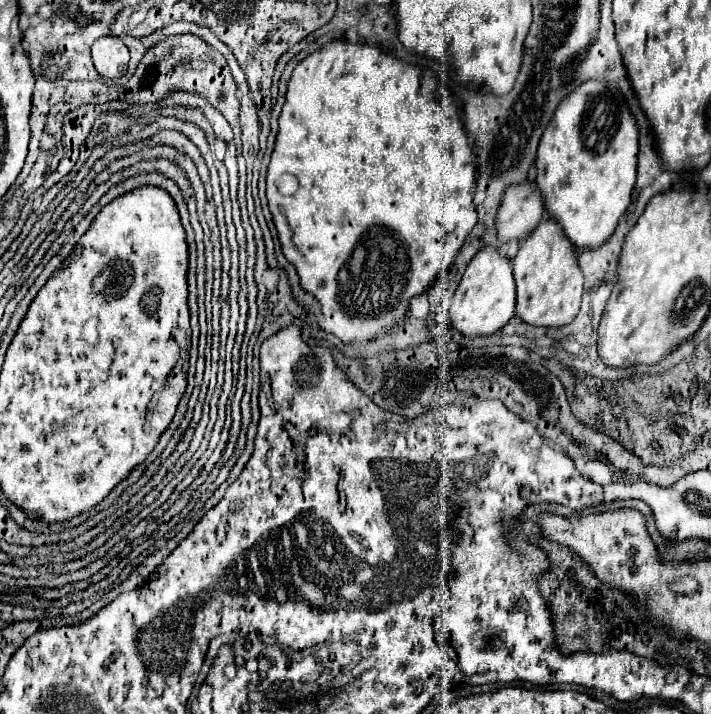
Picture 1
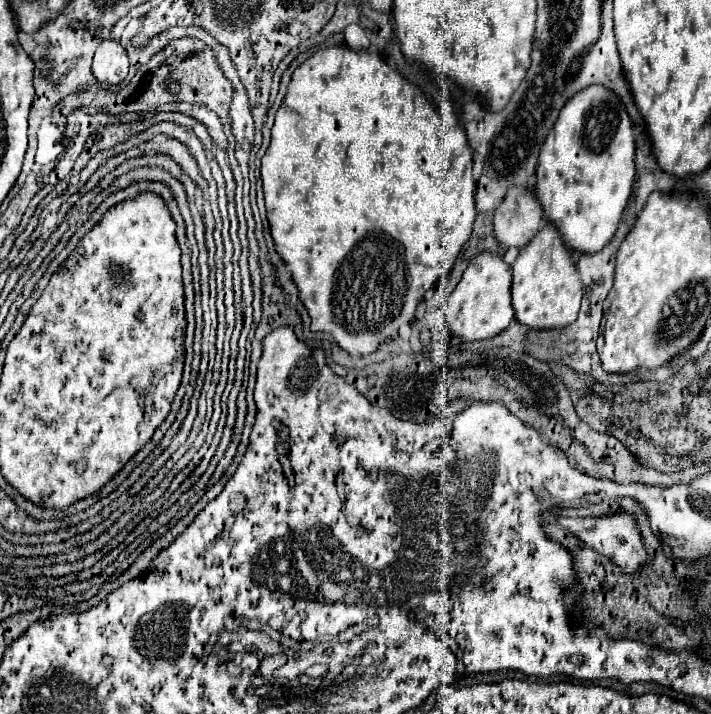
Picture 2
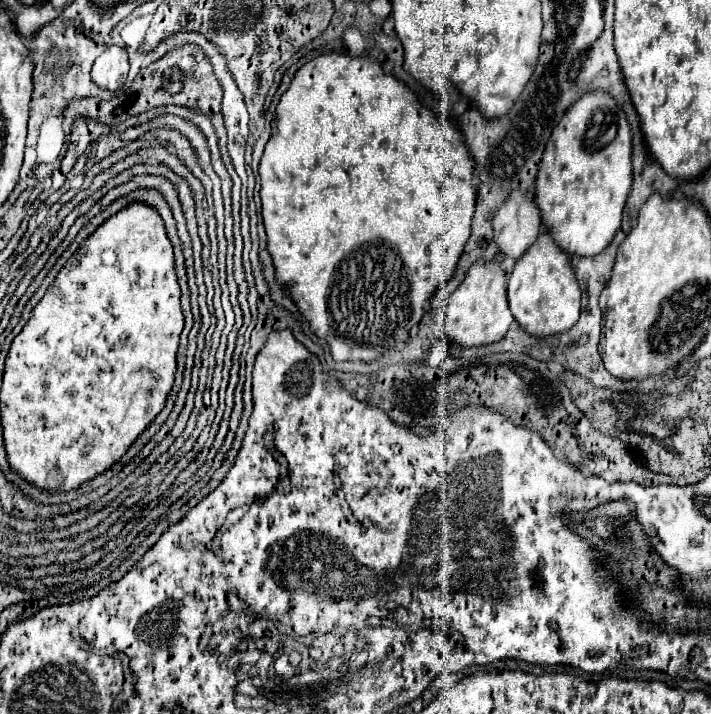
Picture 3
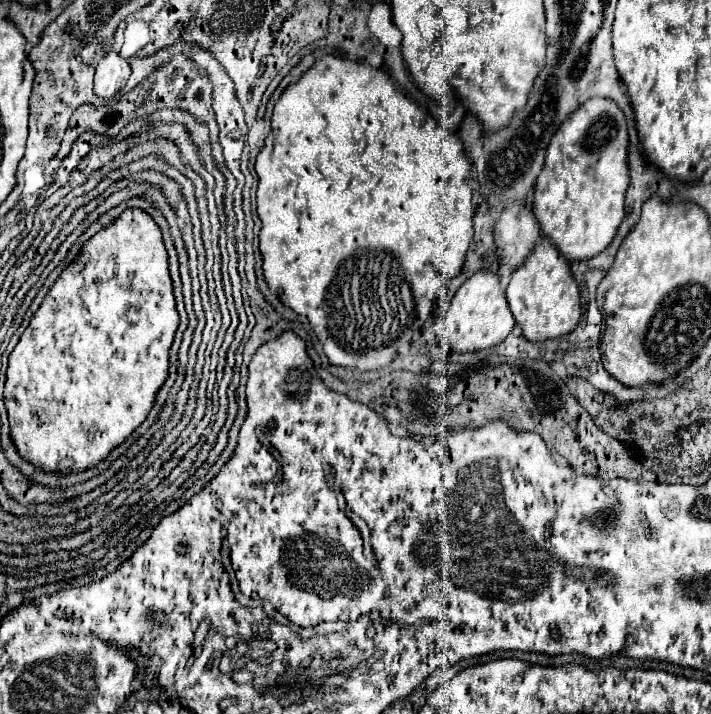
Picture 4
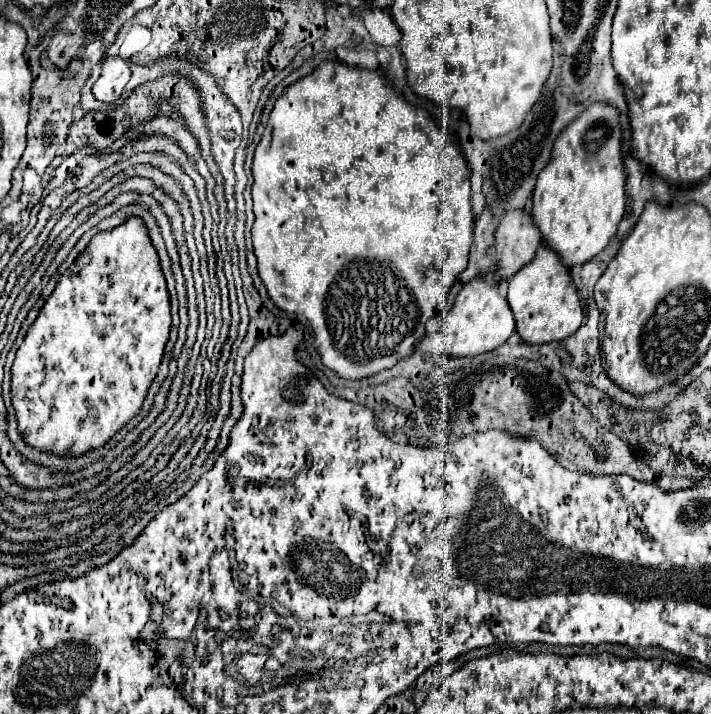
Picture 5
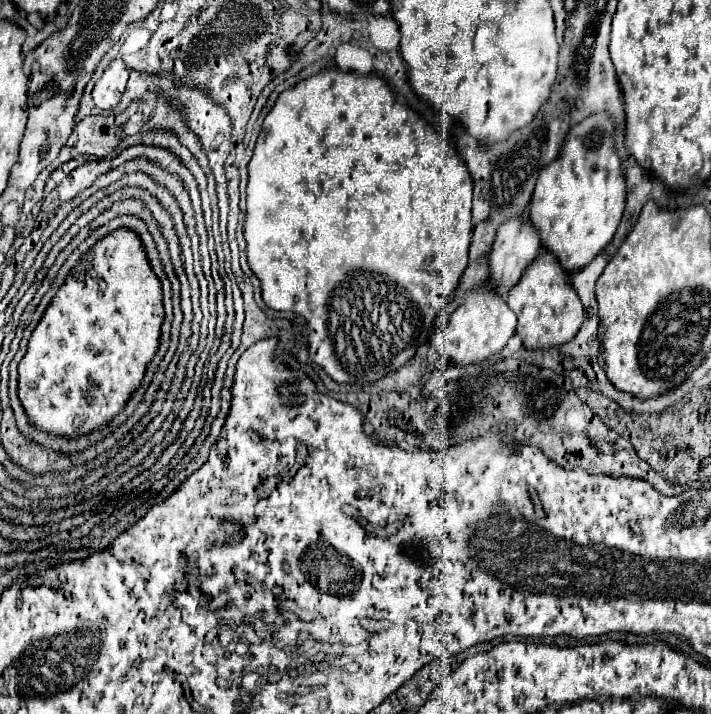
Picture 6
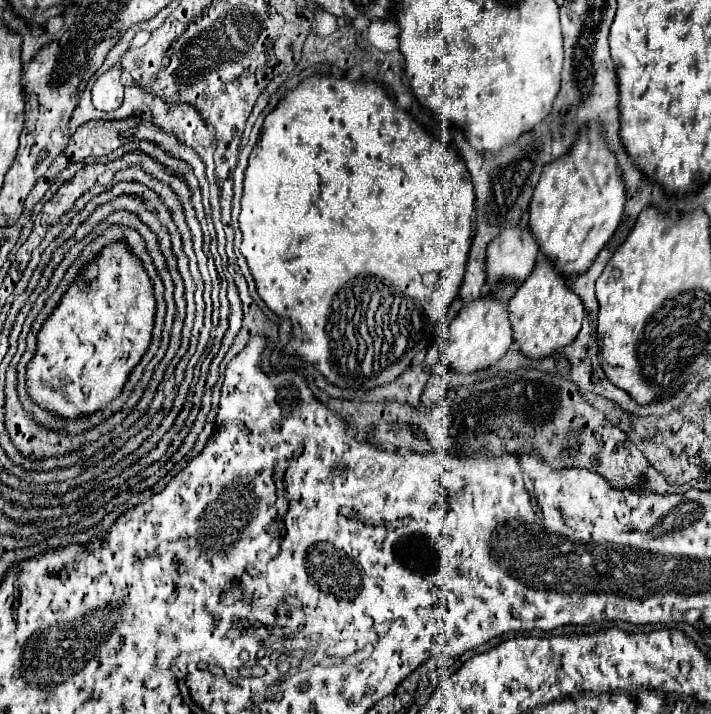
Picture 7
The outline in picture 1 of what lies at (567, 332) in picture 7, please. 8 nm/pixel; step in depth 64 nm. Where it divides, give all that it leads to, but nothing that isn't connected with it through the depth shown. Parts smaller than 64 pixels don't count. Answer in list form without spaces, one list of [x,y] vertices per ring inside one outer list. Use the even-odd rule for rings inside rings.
[[[544,218],[528,240],[520,242],[518,254],[512,260],[516,282],[516,314],[532,326],[566,326],[578,310],[582,298],[582,272],[574,256],[574,246],[560,232],[560,224]]]

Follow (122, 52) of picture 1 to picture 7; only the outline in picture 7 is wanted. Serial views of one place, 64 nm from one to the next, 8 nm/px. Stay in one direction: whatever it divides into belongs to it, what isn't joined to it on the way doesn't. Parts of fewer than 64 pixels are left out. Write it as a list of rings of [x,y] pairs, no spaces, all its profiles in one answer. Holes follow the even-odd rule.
[[[114,66],[94,82],[92,102],[94,102],[96,110],[112,112],[122,106],[122,100],[124,100],[122,70],[120,70],[120,66]]]

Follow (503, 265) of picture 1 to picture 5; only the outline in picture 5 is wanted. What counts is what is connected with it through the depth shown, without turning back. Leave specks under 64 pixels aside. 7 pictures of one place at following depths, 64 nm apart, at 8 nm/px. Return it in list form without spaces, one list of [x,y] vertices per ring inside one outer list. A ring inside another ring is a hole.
[[[480,276],[472,280],[468,286],[464,286],[454,302],[454,308],[444,320],[444,336],[446,336],[446,352],[454,358],[464,356],[478,356],[496,350],[502,346],[510,334],[516,330],[512,310],[504,296],[498,294],[496,282],[492,282],[490,276]]]

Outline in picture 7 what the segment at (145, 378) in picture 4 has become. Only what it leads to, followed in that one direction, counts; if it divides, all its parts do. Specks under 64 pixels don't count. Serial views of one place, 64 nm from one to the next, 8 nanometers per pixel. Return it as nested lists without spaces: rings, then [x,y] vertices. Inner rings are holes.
[[[116,242],[116,244],[108,246],[108,248],[104,248],[102,254],[100,254],[94,262],[90,262],[90,264],[82,270],[82,274],[76,278],[76,282],[68,288],[68,292],[66,292],[64,298],[60,300],[58,308],[52,312],[52,316],[46,320],[46,324],[42,326],[42,330],[40,330],[40,334],[38,334],[38,352],[36,352],[36,356],[32,358],[32,362],[28,364],[28,392],[30,392],[32,400],[34,400],[36,404],[40,404],[40,406],[44,406],[44,408],[48,408],[48,410],[52,410],[52,412],[64,416],[64,418],[74,418],[74,416],[80,416],[80,414],[88,414],[88,412],[92,412],[92,410],[98,410],[100,406],[104,406],[106,402],[110,402],[112,398],[116,398],[116,396],[120,394],[122,386],[124,386],[126,380],[128,380],[130,370],[140,362],[142,354],[146,352],[146,348],[148,348],[148,344],[150,344],[152,324],[154,324],[154,294],[152,294],[152,282],[150,282],[148,274],[144,272],[140,260],[138,260],[134,254],[128,252],[128,248],[126,248],[124,242]]]

